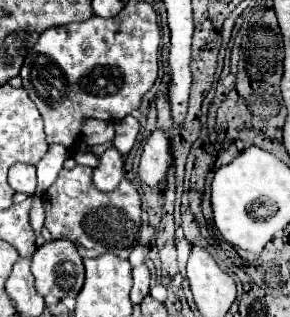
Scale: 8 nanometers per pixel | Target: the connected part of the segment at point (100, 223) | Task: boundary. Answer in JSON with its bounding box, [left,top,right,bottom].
[43,165,141,259]

